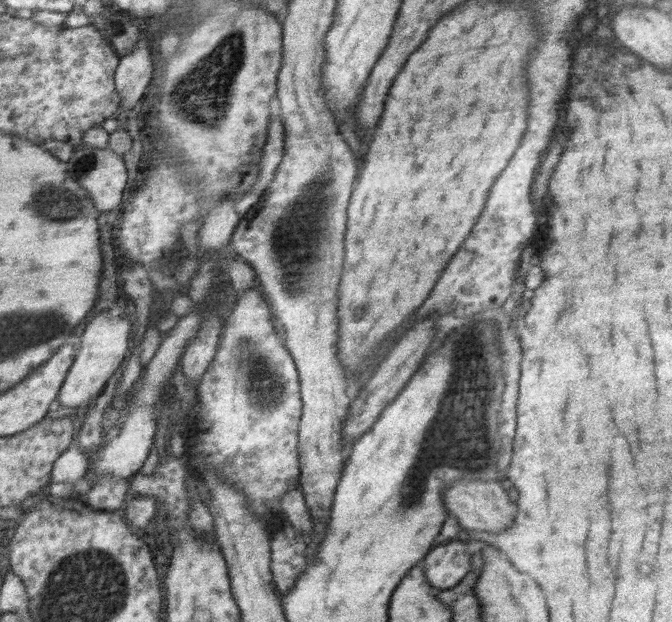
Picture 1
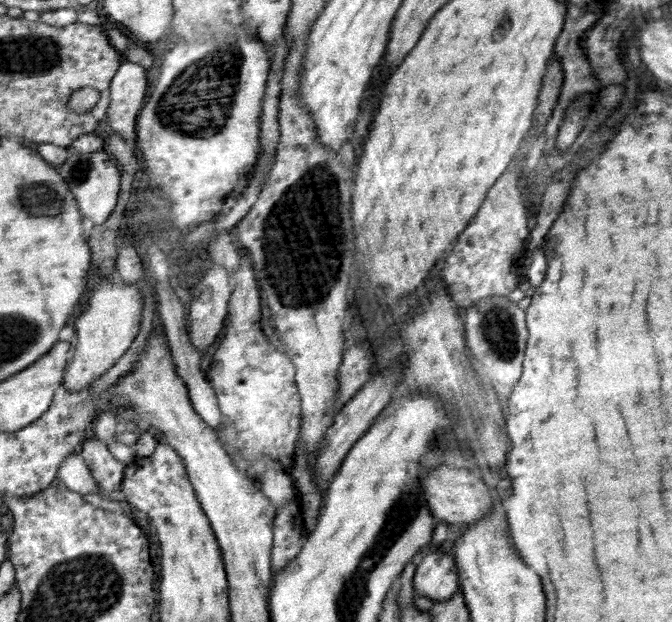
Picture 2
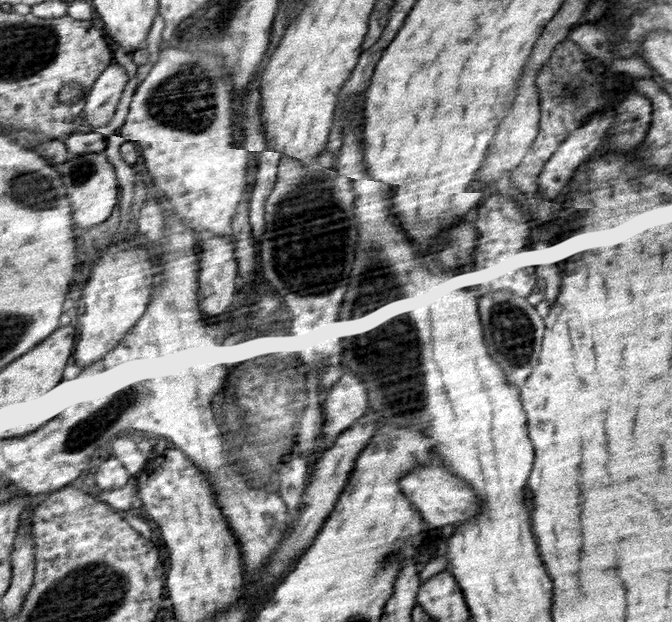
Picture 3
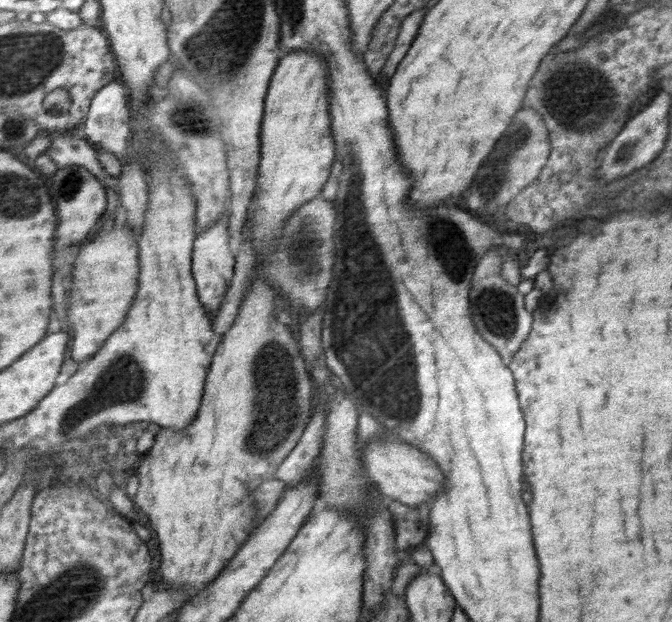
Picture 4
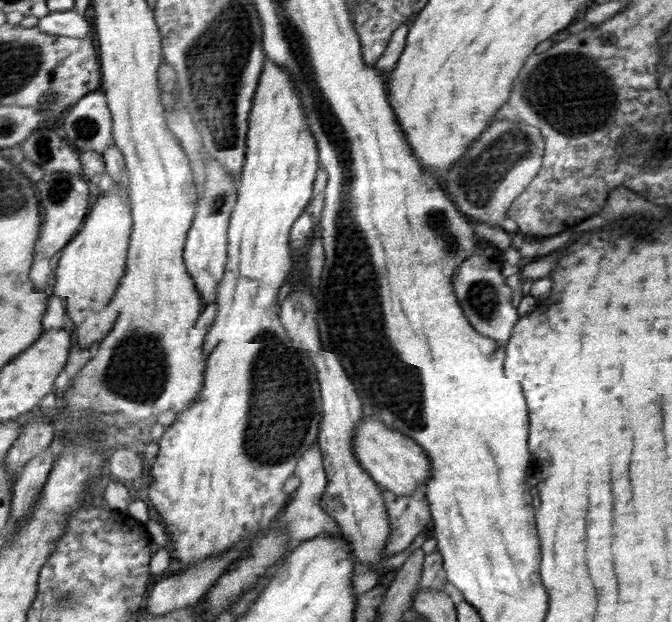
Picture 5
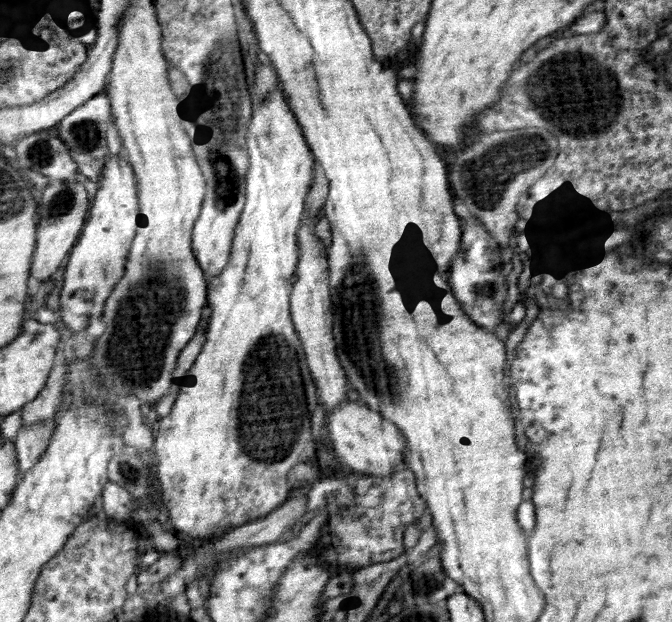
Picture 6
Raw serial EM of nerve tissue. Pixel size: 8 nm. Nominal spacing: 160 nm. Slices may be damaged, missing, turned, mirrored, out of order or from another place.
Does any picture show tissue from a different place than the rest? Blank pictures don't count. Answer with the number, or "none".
none

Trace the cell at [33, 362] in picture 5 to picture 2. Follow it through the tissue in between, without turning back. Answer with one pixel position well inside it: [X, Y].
[26, 398]

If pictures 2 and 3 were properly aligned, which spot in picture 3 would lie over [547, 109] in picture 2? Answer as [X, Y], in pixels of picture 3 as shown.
[535, 96]

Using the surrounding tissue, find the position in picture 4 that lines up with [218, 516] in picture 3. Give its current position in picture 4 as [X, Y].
[207, 509]

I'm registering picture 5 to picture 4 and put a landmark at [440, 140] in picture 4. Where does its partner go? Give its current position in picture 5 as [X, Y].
[433, 139]

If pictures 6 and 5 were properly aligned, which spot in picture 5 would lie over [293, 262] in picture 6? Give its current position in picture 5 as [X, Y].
[286, 261]

